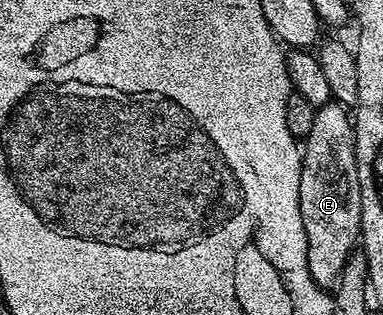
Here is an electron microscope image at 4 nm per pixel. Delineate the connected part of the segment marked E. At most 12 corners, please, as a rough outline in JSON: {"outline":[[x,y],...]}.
{"outline":[[347,105],[316,108],[300,218],[324,289],[356,251],[362,199]]}

